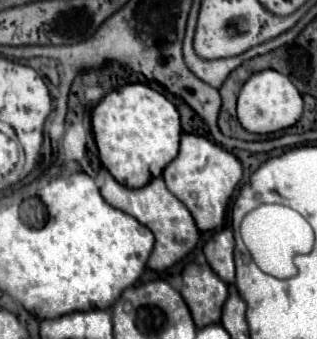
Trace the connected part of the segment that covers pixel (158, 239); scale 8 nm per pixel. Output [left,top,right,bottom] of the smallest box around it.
[101,175,199,271]

